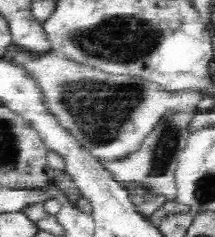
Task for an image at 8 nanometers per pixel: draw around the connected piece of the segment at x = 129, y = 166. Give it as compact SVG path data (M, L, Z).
M176 112L167 114L164 119L155 125L151 134L145 138L139 150L127 154L125 158L119 160L99 160L118 183L125 183L134 186L141 186L143 193L149 195L159 195L166 199L166 202L176 201L175 170L177 160L181 151L185 148L189 138L189 120L193 118L195 112Z

